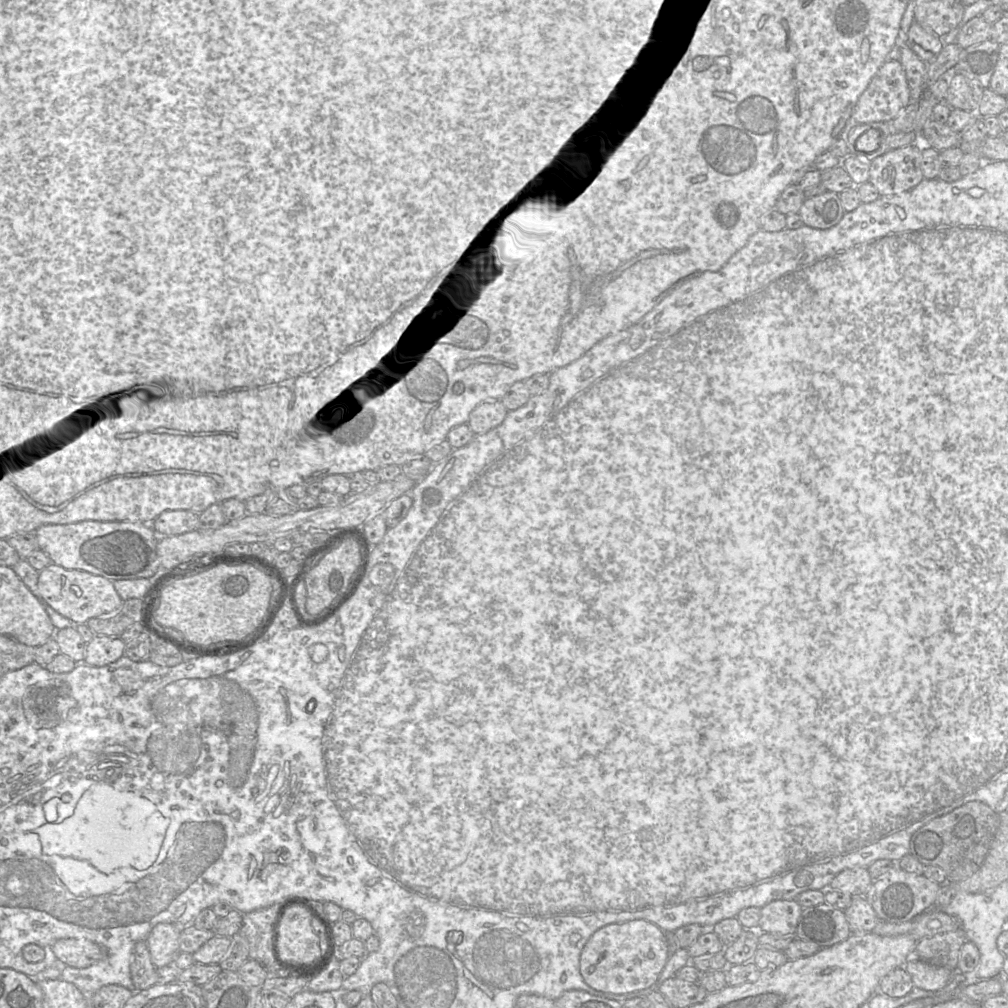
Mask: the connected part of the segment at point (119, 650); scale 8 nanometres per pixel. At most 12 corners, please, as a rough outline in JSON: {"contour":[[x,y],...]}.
{"contour":[[97,635],[84,663],[106,666],[125,655],[121,637]]}

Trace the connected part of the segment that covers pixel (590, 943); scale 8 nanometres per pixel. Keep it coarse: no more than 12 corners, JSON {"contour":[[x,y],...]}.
{"contour":[[638,919],[588,939],[580,974],[613,994],[655,989],[667,934]]}

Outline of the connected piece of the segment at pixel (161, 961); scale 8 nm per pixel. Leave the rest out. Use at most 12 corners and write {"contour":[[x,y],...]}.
{"contour":[[159,923],[146,943],[153,965],[173,963],[181,928]]}

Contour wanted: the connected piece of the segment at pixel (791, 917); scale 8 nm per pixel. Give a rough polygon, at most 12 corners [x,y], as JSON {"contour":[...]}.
{"contour":[[796,900],[761,908],[758,931],[793,936],[802,910]]}

